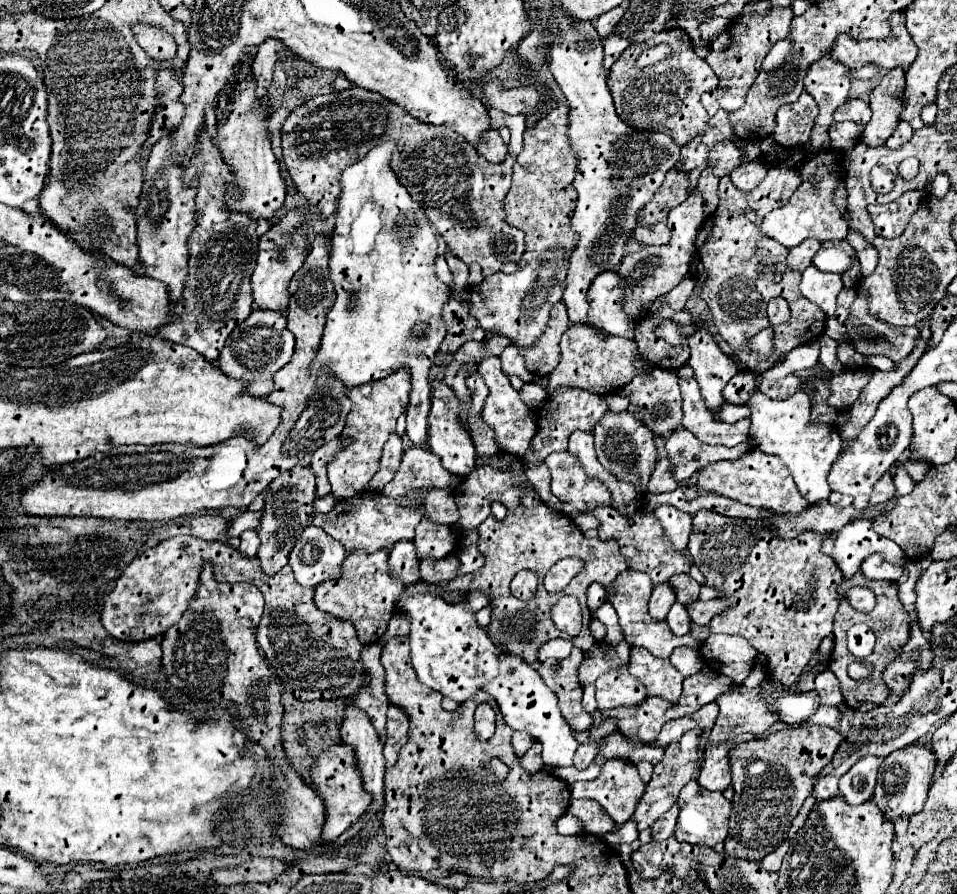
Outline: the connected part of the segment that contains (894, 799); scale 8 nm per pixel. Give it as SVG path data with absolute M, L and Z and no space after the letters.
M922 743L890 753L888 757L884 757L878 769L878 783L872 801L884 811L884 817L890 821L894 821L896 817L912 817L920 813L928 795L928 787L932 783L934 769L936 769L936 755Z

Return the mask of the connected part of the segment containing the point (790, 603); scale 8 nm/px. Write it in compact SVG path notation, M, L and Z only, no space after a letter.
M698 511L692 517L692 525L696 531L692 531L688 551L694 557L696 567L704 573L706 585L720 589L720 593L730 599L730 609L716 615L708 625L690 623L690 633L700 641L708 639L712 633L746 637L756 651L768 653L768 677L782 681L782 685L788 687L800 677L820 641L832 635L832 621L840 603L836 587L842 581L842 575L834 559L820 551L820 545L828 539L828 535L810 531L796 539L784 541L772 535L772 529L768 527L770 523L764 519L724 517L712 511Z

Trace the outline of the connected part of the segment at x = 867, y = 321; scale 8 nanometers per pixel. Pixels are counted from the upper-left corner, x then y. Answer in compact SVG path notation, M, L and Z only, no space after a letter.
M864 295L856 297L844 325L848 327L850 339L858 353L886 355L892 361L902 361L908 357L918 339L916 327L892 327L870 315Z

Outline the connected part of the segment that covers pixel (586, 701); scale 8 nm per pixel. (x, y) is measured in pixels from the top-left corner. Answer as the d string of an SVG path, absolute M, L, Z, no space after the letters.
M590 684L583 689L582 705L588 713L597 711L597 703L595 699L595 687L594 684Z

